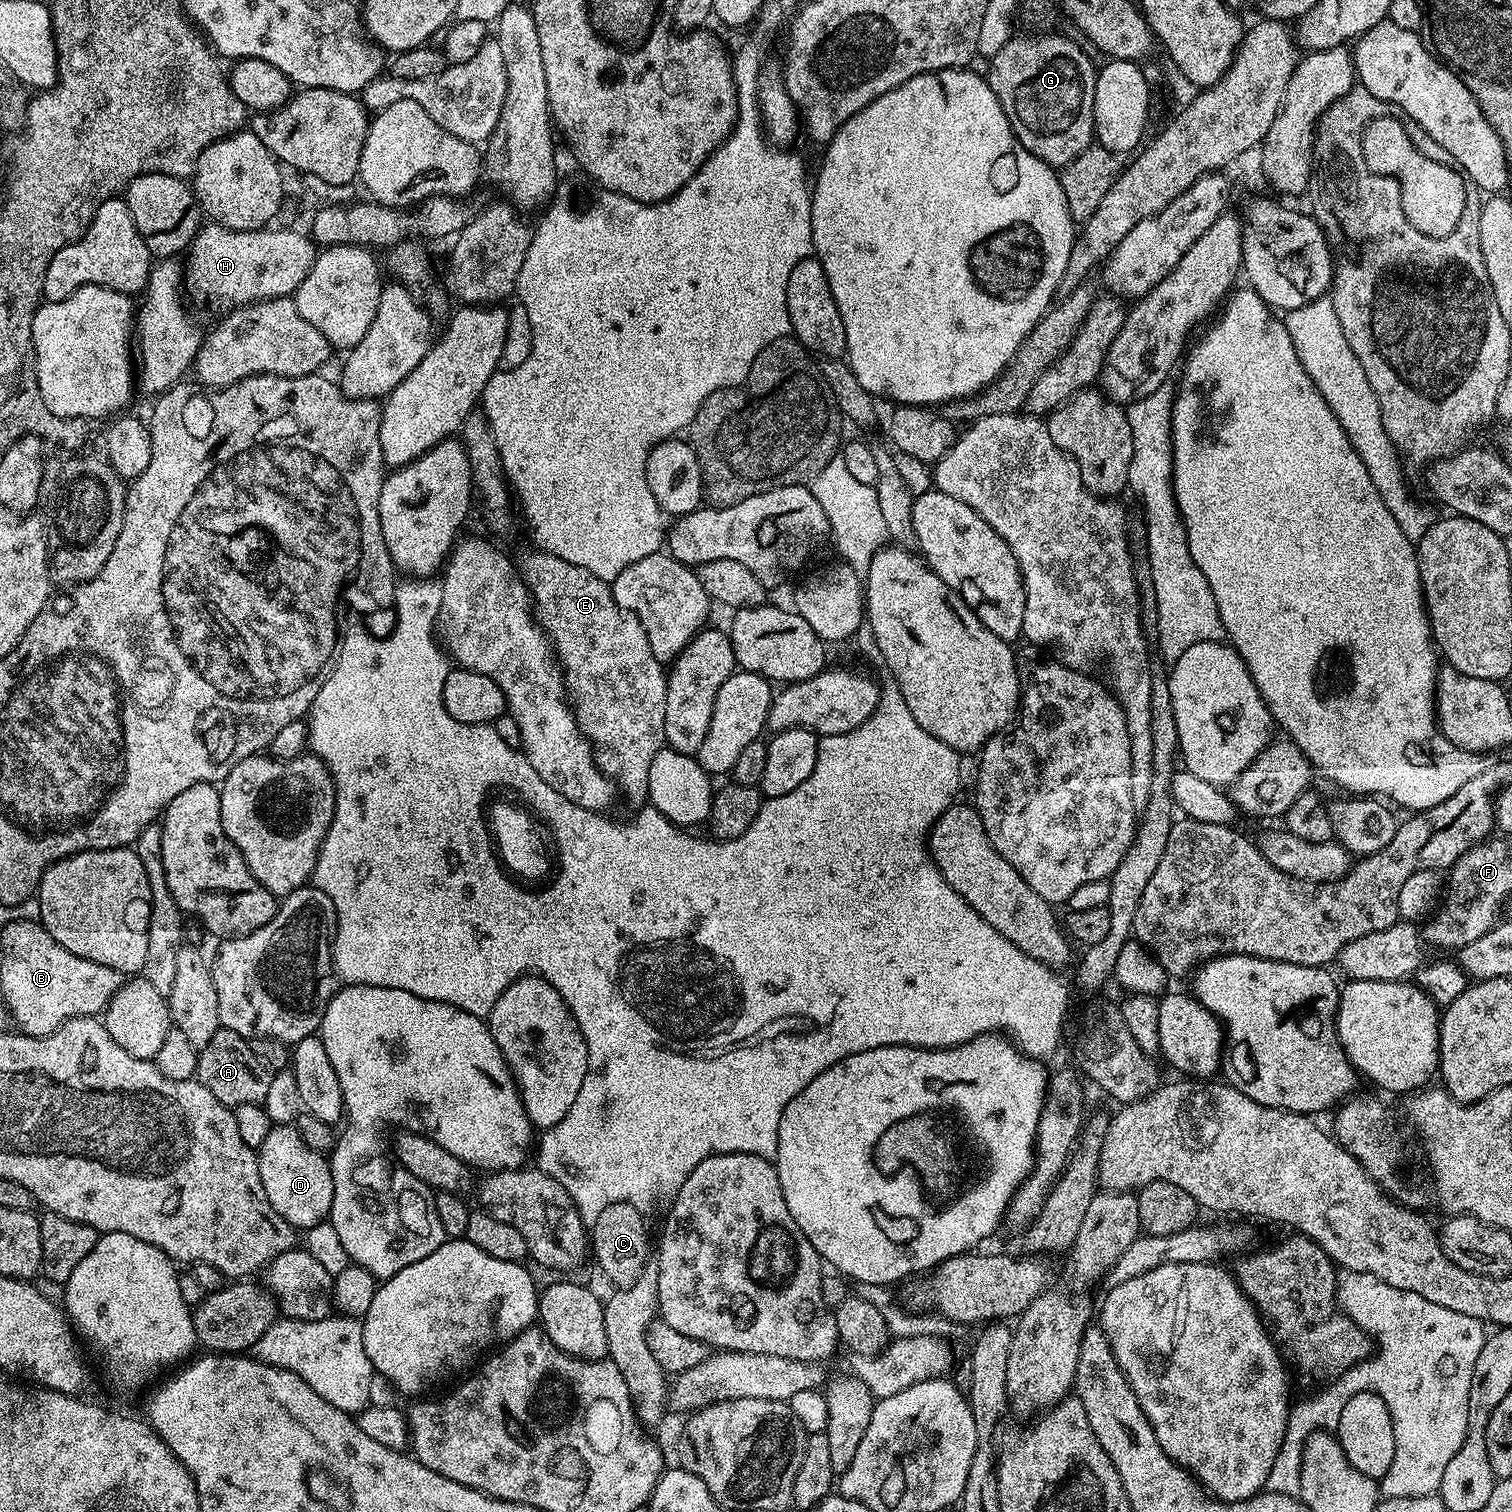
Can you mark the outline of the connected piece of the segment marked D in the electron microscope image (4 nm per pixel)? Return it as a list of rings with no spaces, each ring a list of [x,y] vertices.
[[[290,1124],[272,1126],[258,1149],[256,1161],[270,1206],[274,1206],[274,1210],[278,1210],[283,1220],[290,1222],[293,1228],[307,1230],[329,1219],[334,1198],[332,1165],[322,1154],[310,1150],[310,1146],[302,1142],[296,1127]]]

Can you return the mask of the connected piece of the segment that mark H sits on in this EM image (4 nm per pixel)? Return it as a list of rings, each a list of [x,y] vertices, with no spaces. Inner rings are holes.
[[[220,222],[205,223],[187,249],[186,292],[190,300],[192,295],[192,300],[196,304],[209,304],[212,308],[221,308],[221,313],[228,314],[250,304],[275,300],[278,296],[291,297],[302,282],[302,278],[306,278],[306,274],[310,274],[314,266],[318,245],[307,231],[295,232],[292,228],[273,227],[271,230],[242,232],[235,227],[232,227],[233,229],[224,227],[228,226]]]

